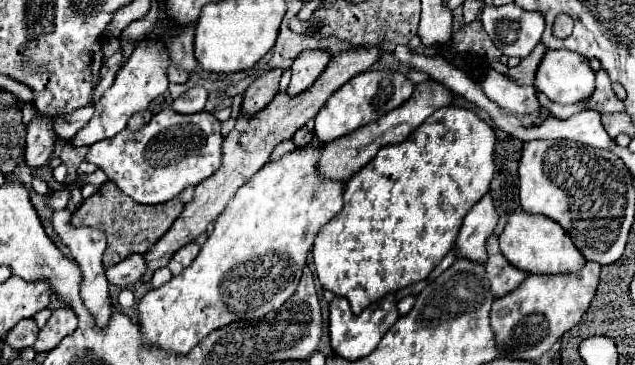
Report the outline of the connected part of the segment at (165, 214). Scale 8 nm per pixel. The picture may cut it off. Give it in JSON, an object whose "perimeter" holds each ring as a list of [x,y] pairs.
{"perimeter":[[[104,182],[104,186],[90,198],[82,202],[82,206],[74,212],[74,222],[84,226],[102,228],[108,236],[108,248],[104,252],[104,268],[110,268],[122,260],[126,260],[132,254],[144,254],[154,242],[172,226],[172,222],[182,214],[182,200],[176,196],[174,200],[168,200],[166,204],[156,206],[140,206],[130,200],[130,196],[122,194],[114,182]]]}

